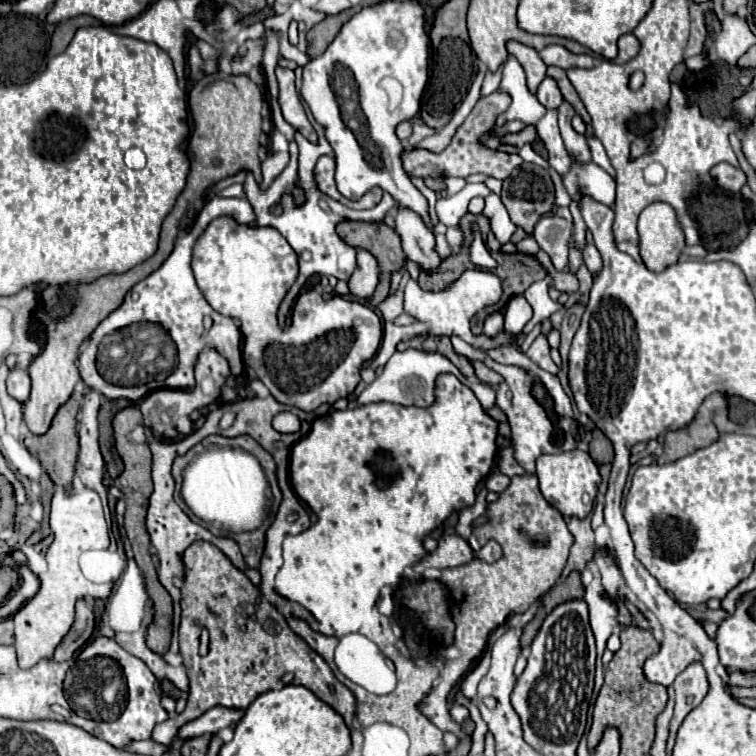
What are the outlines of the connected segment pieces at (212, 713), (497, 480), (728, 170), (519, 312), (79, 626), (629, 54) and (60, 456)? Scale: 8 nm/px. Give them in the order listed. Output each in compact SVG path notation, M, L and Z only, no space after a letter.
M212 707L204 715L200 715L194 721L188 721L184 727L180 727L180 737L200 737L206 733L218 733L224 727L234 727L242 719L244 711L242 709L228 709L228 707Z
M492 473L490 477L488 477L488 481L486 481L486 487L488 487L488 491L494 491L494 493L502 493L506 487L508 487L508 483L510 483L510 477L506 477L504 473Z
M720 163L720 165L716 165L712 171L714 171L714 181L716 181L722 189L740 191L740 189L748 183L748 177L746 177L746 173L744 173L740 167L732 167L732 165L728 165L728 163Z
M516 295L508 301L506 311L504 311L504 331L510 335L518 335L522 327L530 321L532 317L532 307L522 295Z
M84 601L76 603L76 621L72 625L72 629L68 631L68 635L62 639L62 643L56 647L54 651L54 661L68 661L70 657L74 657L74 653L78 653L90 639L94 631L94 613L86 607Z
M632 33L622 35L618 39L618 57L614 61L616 63L626 63L626 61L630 61L638 53L638 49L640 49L640 43L638 43L638 39Z
M76 387L74 393L70 395L70 399L56 411L54 419L52 419L52 427L44 433L44 435L28 435L26 437L26 445L28 449L32 449L32 453L36 453L38 461L42 463L42 467L46 469L46 473L50 475L50 479L54 481L56 487L64 487L68 491L68 487L72 485L72 477L74 477L74 463L78 457L78 437L76 437L76 413L82 405L82 387Z

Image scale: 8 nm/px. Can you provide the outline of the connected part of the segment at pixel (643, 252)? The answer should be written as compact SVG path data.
M666 203L648 205L638 219L640 257L650 271L664 271L678 261L684 247L684 233L676 213Z

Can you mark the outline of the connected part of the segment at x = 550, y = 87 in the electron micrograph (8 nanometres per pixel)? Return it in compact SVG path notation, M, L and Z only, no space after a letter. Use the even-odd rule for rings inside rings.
M546 77L540 83L536 97L546 109L558 109L560 103L562 103L562 93L560 93L560 89L558 89L558 85L556 85L556 81L552 77Z

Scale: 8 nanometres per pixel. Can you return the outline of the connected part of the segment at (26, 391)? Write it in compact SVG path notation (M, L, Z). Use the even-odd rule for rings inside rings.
M20 365L10 369L6 383L8 383L8 393L14 399L18 399L22 403L28 399L28 395L30 395L30 377L28 377L26 369L22 369Z

